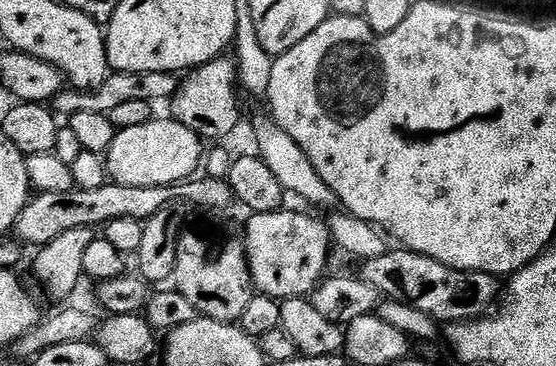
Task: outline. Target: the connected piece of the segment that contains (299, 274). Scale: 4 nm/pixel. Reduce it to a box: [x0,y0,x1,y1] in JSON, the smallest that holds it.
[243,208,331,298]

